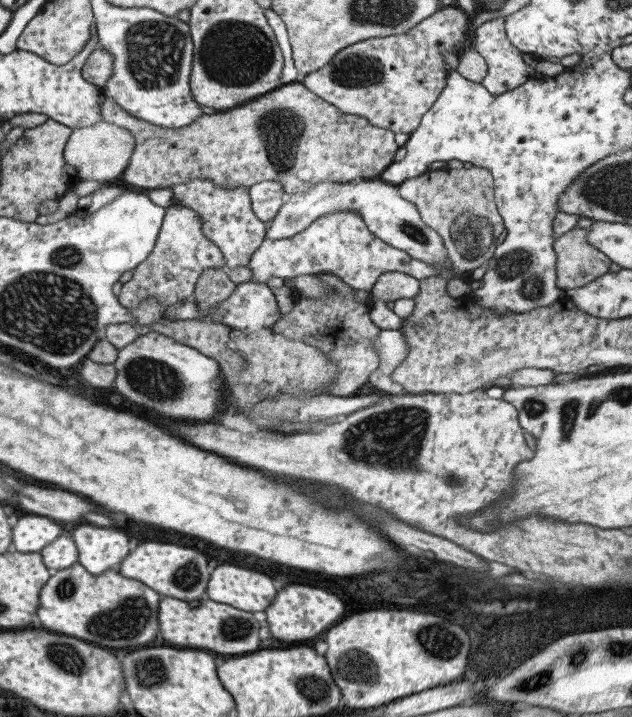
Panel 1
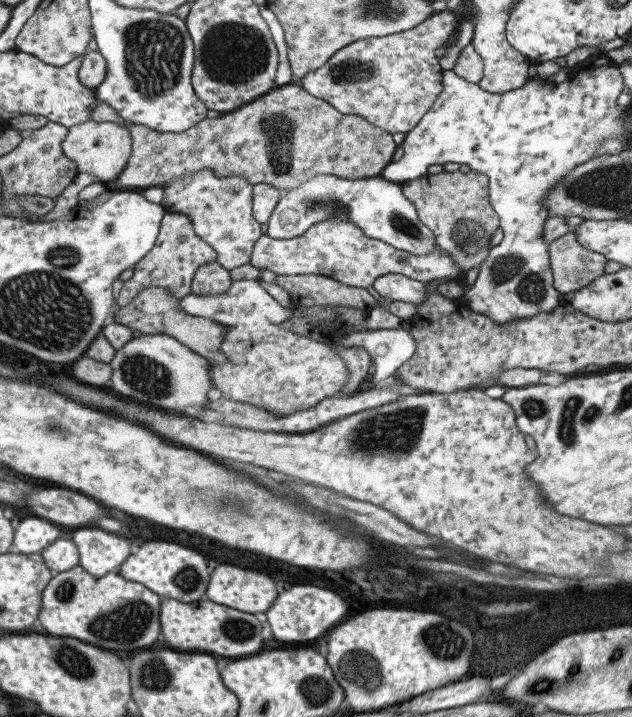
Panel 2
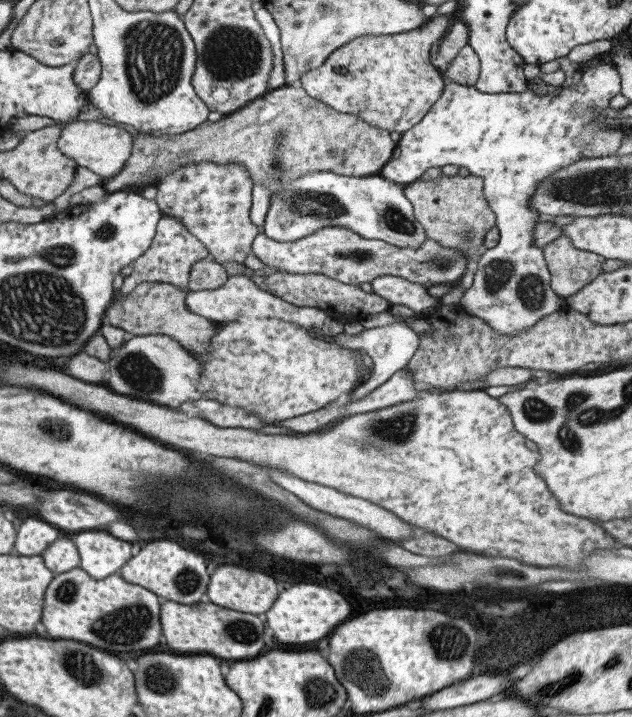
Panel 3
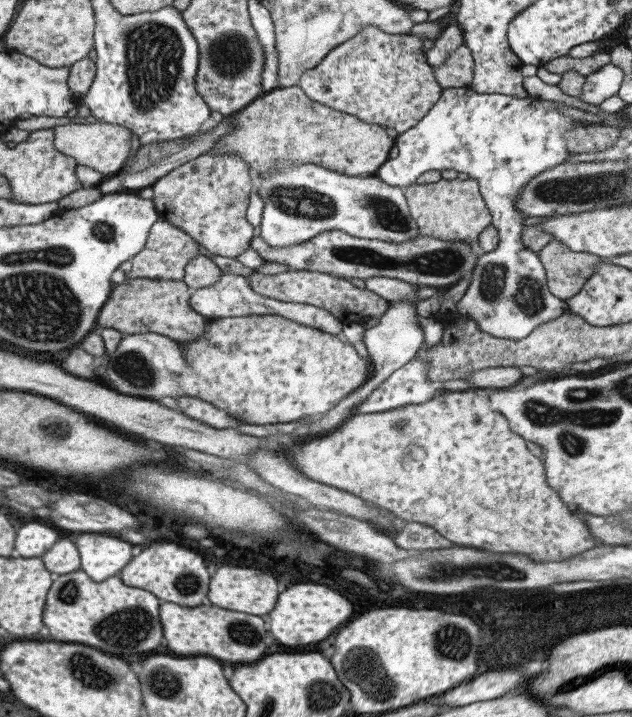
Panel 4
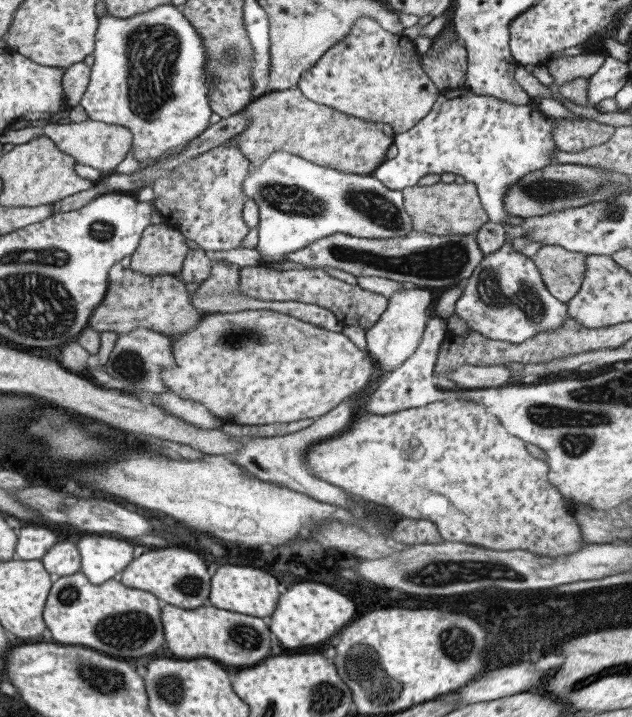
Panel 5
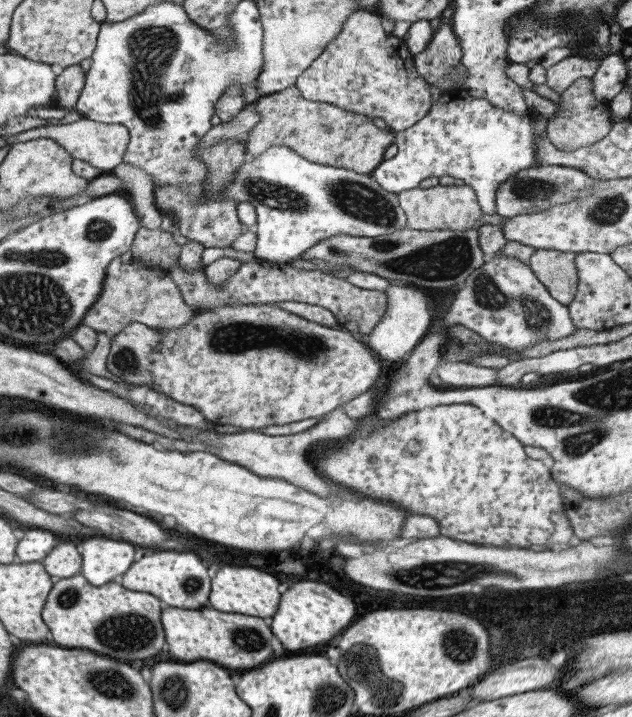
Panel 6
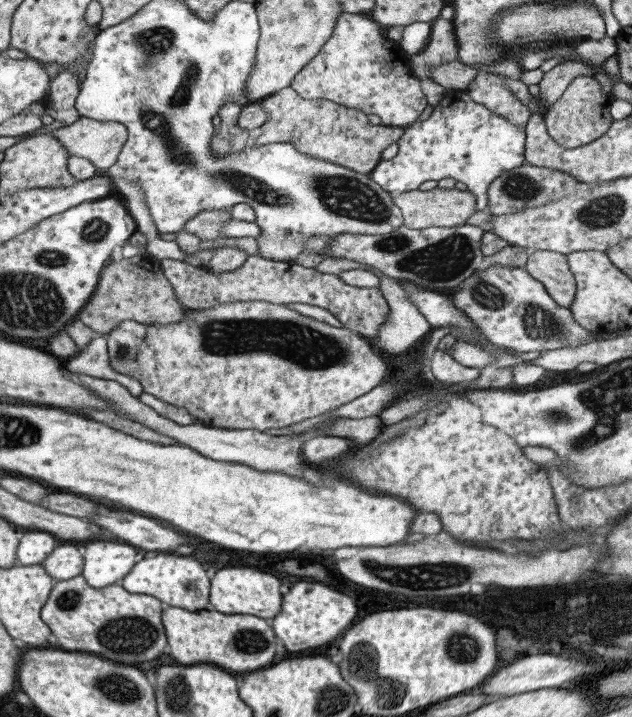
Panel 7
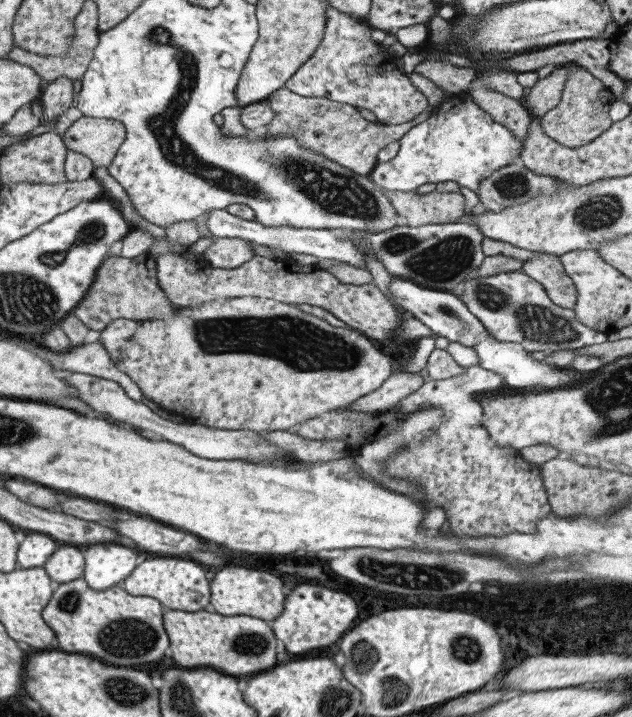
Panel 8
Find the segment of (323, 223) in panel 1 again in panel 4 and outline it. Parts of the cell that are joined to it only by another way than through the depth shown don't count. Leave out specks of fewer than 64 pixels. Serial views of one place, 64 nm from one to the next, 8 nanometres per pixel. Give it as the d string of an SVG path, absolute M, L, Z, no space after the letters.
M341 230L320 232L307 242L287 248L267 246L261 237L250 240L250 248L264 261L278 262L288 266L288 270L317 271L335 274L338 279L371 277L395 278L419 287L445 286L467 278L477 262L480 251L465 241L442 241L425 235L417 235L409 241L399 243L381 240L355 238Z

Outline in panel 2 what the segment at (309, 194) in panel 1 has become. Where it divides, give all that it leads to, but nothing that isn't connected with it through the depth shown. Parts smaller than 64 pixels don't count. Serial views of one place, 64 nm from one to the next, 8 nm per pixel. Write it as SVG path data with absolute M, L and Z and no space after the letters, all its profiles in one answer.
M333 175L311 177L299 186L280 192L279 201L265 222L263 231L269 238L287 240L301 236L313 224L329 218L345 218L353 222L367 238L381 240L413 255L427 255L437 247L431 230L419 222L412 202L401 193L400 183L381 176L366 179L346 179Z

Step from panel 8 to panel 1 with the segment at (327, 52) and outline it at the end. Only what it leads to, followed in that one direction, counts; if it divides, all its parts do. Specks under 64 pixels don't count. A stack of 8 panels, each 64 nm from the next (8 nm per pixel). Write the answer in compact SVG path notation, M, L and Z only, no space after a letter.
M454 4L441 6L431 16L424 18L406 33L368 38L346 46L333 55L325 66L306 74L301 84L313 95L336 106L337 110L345 114L365 118L369 124L390 130L392 133L409 134L417 128L421 117L431 108L445 87L448 72L447 65L443 62L443 54L445 52L456 54L456 52L463 51L465 47L472 46L473 36L471 40L467 36L467 27L471 21L469 18L470 16Z

